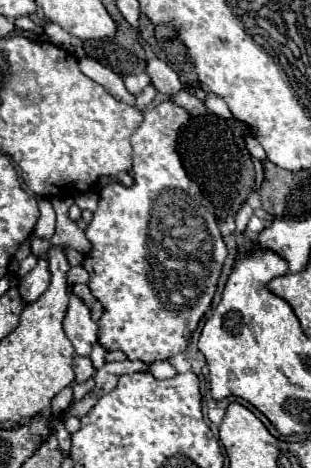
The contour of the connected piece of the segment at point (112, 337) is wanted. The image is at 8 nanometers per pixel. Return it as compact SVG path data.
M164 101L144 113L142 125L130 137L134 147L134 185L124 187L120 183L108 183L100 193L94 219L84 231L92 249L90 255L84 257L82 267L90 275L88 287L92 295L104 307L98 321L98 343L106 351L126 353L132 361L166 361L186 351L190 333L196 331L200 319L210 309L226 259L226 245L218 229L214 207L202 195L200 187L186 175L174 149L178 129L188 123L188 119L190 113L172 101Z

